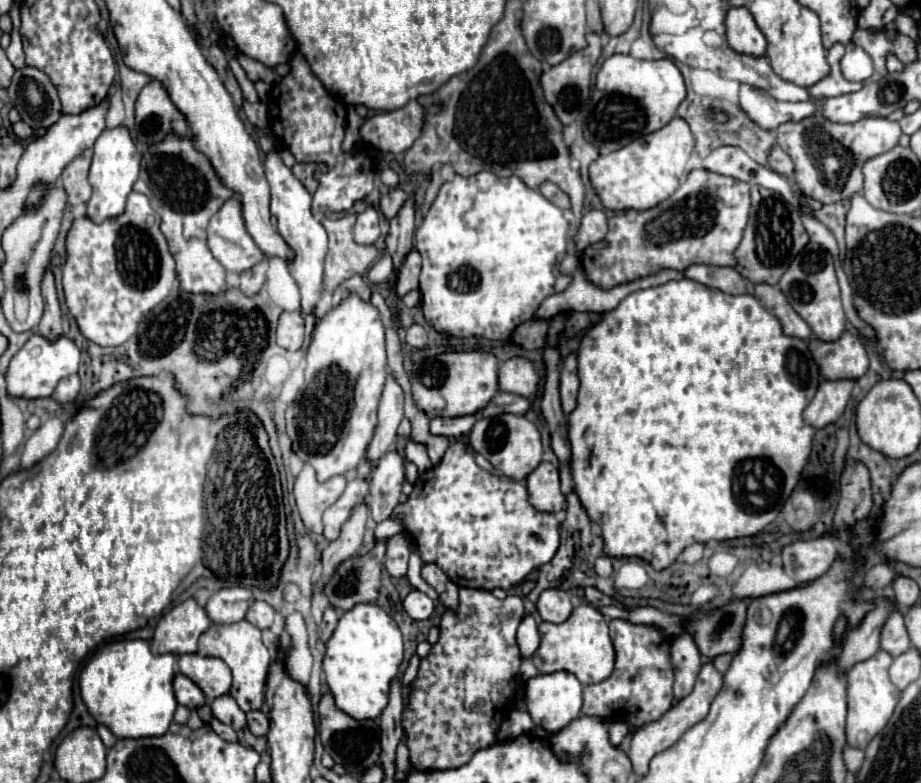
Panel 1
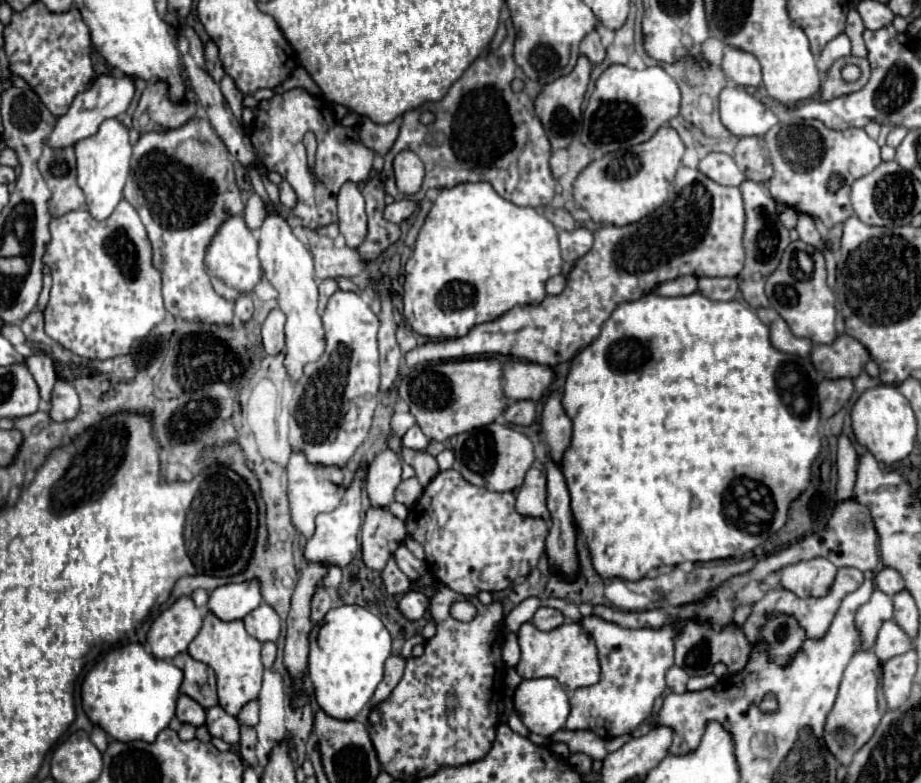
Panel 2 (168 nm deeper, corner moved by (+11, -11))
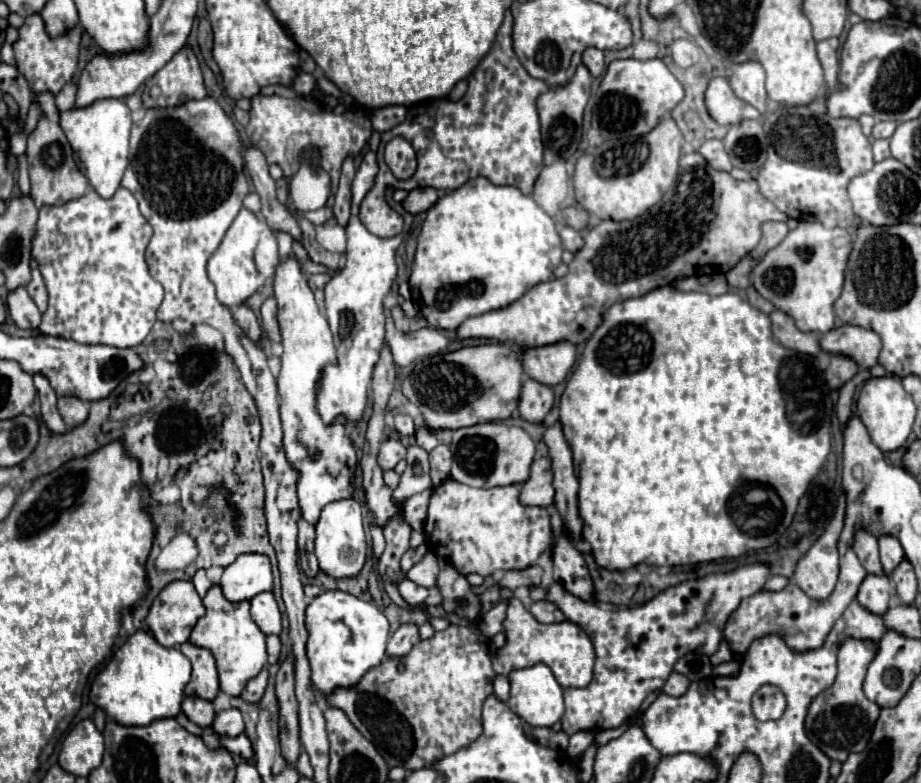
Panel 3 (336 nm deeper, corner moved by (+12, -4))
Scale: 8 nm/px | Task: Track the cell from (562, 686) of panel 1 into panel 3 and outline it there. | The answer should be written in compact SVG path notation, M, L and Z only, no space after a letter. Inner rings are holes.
M535 664L531 668L515 670L509 674L509 708L515 712L521 720L525 720L531 726L553 726L563 716L563 688L557 684L551 668L545 664Z

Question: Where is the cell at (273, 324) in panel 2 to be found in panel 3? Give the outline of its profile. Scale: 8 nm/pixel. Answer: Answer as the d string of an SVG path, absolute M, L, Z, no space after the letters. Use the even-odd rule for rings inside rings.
M267 298L261 306L261 326L271 342L281 342L281 332L277 322L277 302L273 298Z

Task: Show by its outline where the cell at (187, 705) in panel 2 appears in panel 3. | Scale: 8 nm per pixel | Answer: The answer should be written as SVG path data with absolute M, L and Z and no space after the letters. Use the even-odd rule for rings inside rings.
M189 696L183 700L181 704L185 716L195 722L197 726L201 728L207 728L211 726L211 722L215 720L215 710L213 710L213 704L209 700L203 700L203 698L197 698L197 696Z

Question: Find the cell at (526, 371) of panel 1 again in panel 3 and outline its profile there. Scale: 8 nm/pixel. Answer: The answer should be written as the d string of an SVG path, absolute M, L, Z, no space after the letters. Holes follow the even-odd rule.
M569 340L535 346L523 352L525 374L541 384L555 386L565 380L577 360L577 346Z

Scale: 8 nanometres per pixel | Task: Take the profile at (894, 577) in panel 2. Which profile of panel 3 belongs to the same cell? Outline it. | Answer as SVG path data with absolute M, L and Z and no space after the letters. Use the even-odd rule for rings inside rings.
M879 536L877 542L879 542L883 570L885 570L885 574L891 574L903 560L903 548L895 536Z

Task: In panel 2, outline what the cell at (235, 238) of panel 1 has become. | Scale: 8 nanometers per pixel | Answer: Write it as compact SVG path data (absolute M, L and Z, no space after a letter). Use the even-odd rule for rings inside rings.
M232 215L218 227L216 235L212 237L206 249L204 265L216 293L228 301L234 301L240 293L250 293L254 289L254 285L262 277L260 259L258 259L258 243L252 237L252 231L246 227L242 215Z

